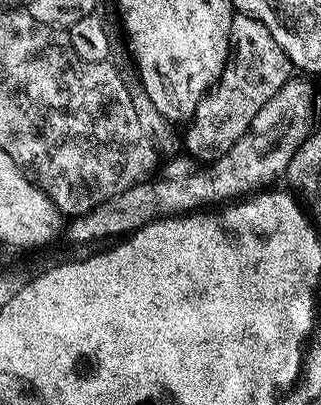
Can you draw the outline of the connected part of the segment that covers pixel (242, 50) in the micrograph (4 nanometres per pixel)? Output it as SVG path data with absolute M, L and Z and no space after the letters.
M235 16L230 32L230 44L232 46L230 59L226 63L226 70L222 72L222 78L199 103L197 112L189 122L186 149L190 153L202 153L205 149L211 149L214 155L225 153L232 147L232 143L236 143L236 139L240 139L240 135L244 135L244 131L252 127L252 119L256 119L256 111L260 111L260 107L264 107L264 103L268 103L268 99L272 99L272 95L276 95L276 91L280 91L280 87L284 87L284 83L291 80L292 66L290 60L286 58L286 52L282 50L280 43L276 43L272 31L268 31L268 27L258 21L258 18Z

